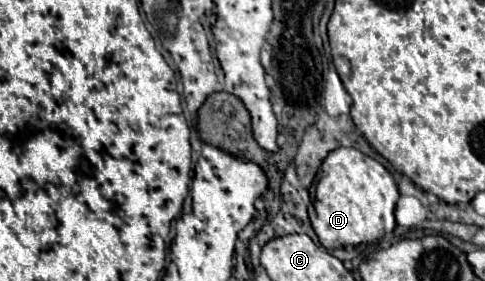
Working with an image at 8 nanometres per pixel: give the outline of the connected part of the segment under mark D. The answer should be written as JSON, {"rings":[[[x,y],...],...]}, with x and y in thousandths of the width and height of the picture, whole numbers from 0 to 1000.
{"rings":[[[699,523],[674,552],[662,587],[662,630],[649,665],[645,744],[654,779],[645,815],[658,865],[678,893],[711,872],[744,872],[786,851],[794,829],[814,815],[814,722],[823,673],[810,623],[769,559],[740,530]]]}

